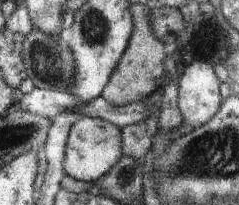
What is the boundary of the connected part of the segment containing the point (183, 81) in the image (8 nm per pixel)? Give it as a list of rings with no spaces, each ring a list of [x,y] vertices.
[[[204,60],[193,61],[180,73],[177,98],[183,124],[202,126],[218,112],[223,101],[220,84],[212,66]]]

